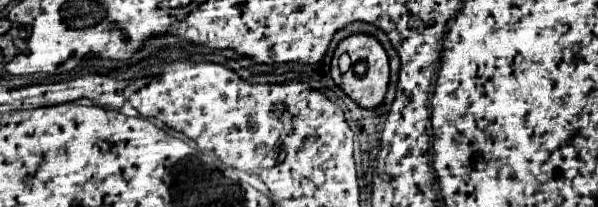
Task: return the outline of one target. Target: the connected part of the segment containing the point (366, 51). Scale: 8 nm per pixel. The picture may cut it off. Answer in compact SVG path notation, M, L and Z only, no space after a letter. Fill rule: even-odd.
M352 34L348 38L344 38L336 50L334 50L334 56L332 56L332 70L330 70L334 82L362 108L376 108L382 100L384 100L384 94L386 94L386 88L388 88L388 74L390 74L390 68L388 68L388 56L386 56L386 50L384 46L378 42L376 36L370 36L370 34ZM342 52L348 52L350 58L352 58L352 66L346 74L342 74L338 70L338 58Z

